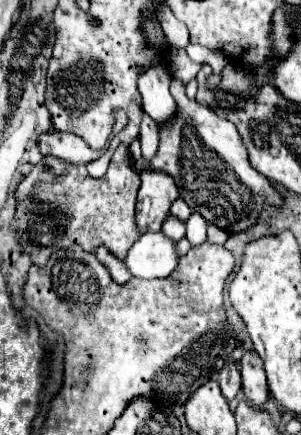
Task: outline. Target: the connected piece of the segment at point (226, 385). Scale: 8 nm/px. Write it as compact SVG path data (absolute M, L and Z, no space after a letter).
M228 363L222 371L220 371L220 377L218 377L218 385L222 389L222 395L232 401L236 397L236 393L240 391L242 387L242 377L240 377L240 371L234 363Z

